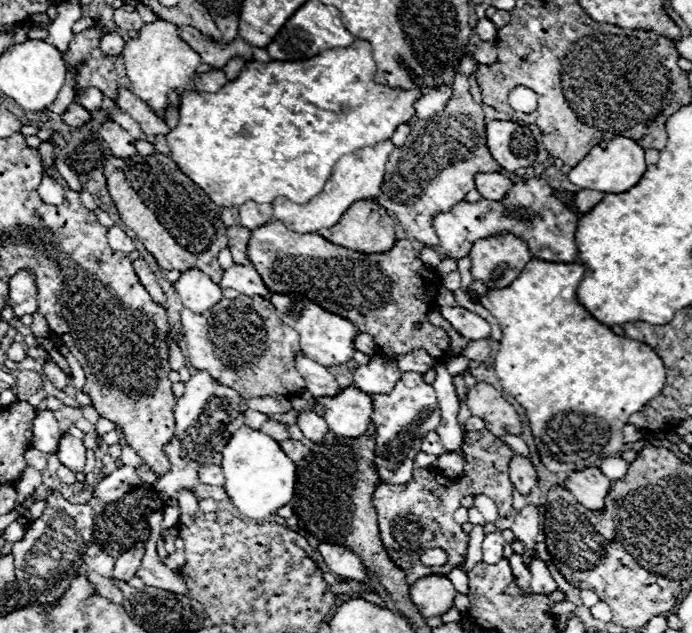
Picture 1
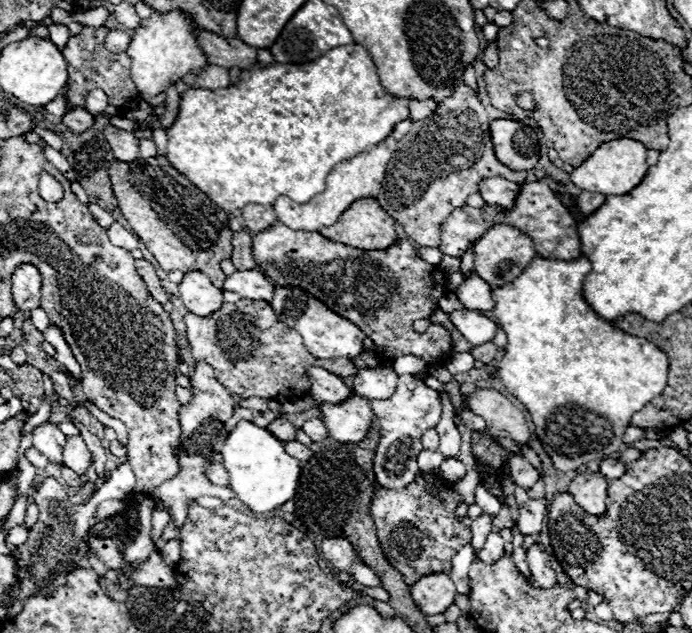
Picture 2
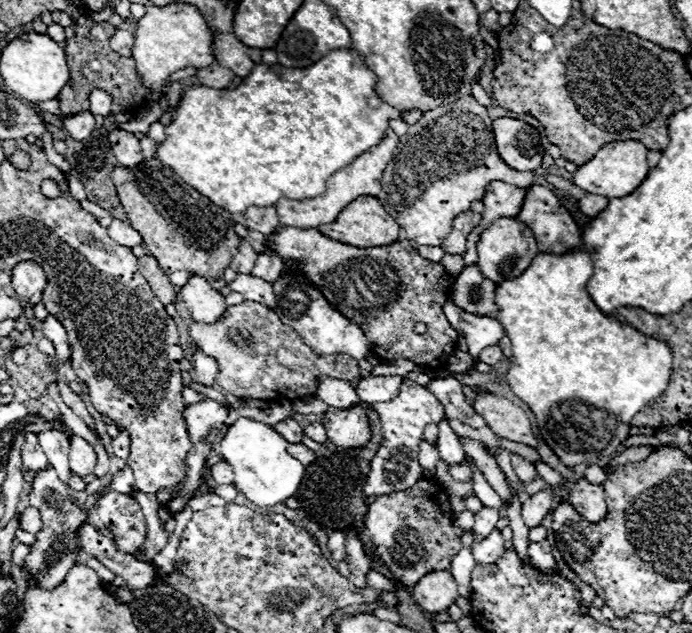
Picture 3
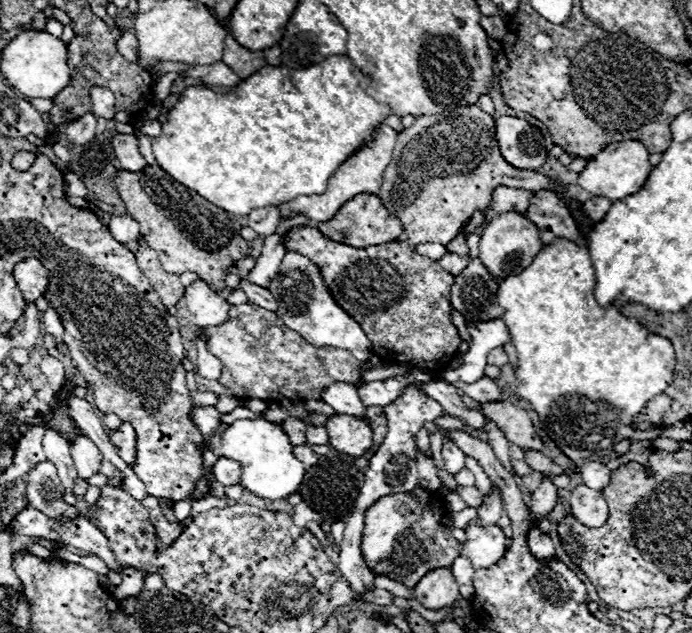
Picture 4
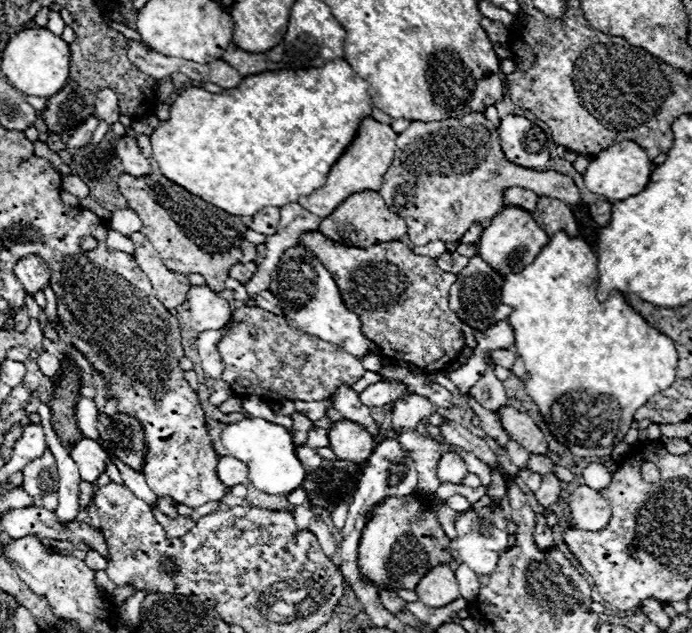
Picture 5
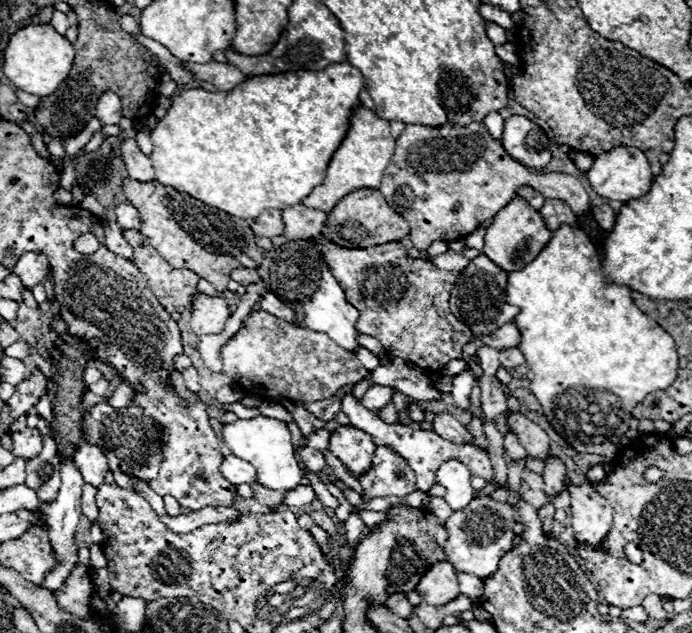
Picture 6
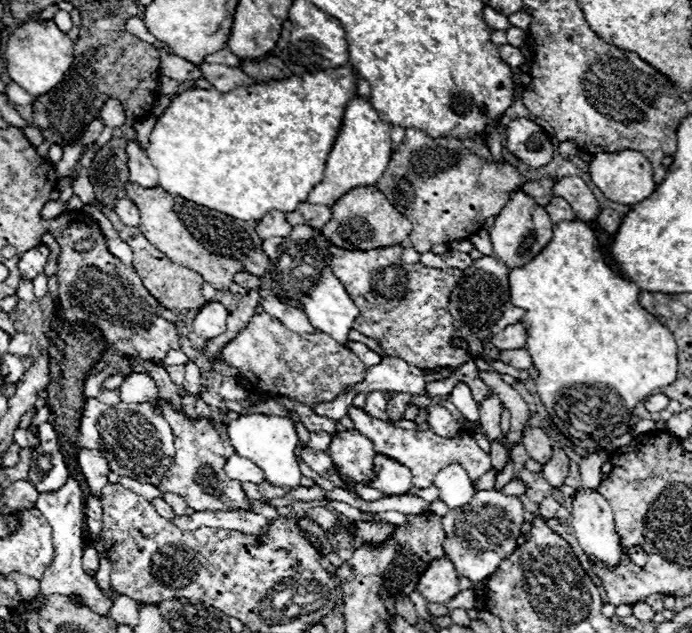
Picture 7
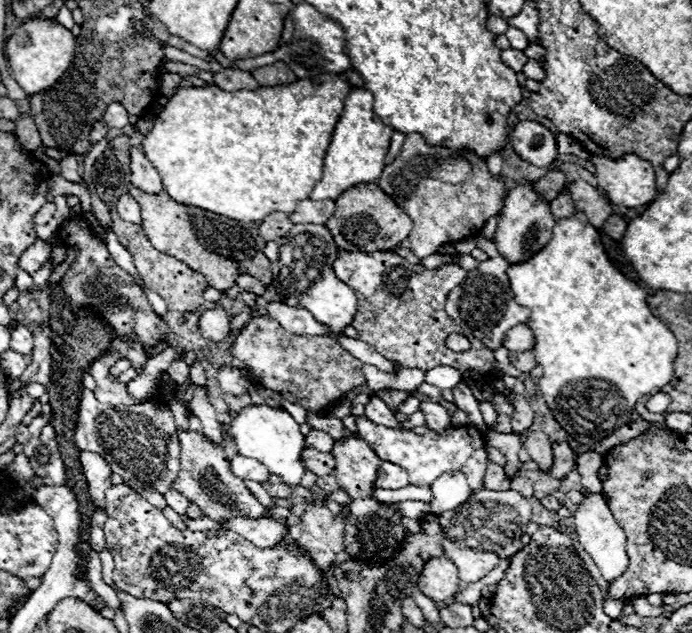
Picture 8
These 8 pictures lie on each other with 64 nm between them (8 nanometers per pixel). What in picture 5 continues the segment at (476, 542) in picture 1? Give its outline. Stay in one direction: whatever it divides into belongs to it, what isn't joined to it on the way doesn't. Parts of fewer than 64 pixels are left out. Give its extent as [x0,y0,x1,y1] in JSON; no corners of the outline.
[488,470,508,504]

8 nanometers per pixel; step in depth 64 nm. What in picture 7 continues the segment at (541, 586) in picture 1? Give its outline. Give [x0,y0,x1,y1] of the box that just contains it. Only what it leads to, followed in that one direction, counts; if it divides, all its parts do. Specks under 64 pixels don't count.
[540,498,560,518]

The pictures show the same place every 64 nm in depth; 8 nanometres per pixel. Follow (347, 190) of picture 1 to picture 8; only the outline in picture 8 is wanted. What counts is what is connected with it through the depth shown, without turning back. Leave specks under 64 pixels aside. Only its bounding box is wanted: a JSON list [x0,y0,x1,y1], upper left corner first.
[312,86,392,200]

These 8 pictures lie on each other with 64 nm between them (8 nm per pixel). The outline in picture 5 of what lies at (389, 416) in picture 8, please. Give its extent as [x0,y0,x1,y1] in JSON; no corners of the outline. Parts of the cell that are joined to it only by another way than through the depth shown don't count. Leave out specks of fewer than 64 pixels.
[360,382,404,408]

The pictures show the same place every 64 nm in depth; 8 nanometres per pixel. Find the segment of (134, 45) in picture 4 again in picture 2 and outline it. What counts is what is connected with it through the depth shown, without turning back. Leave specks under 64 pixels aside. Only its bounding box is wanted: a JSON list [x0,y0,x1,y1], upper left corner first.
[104,30,132,54]

